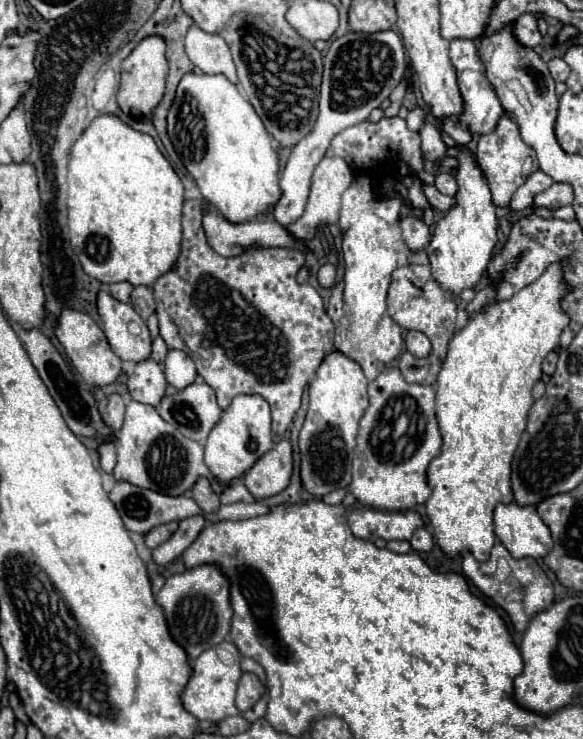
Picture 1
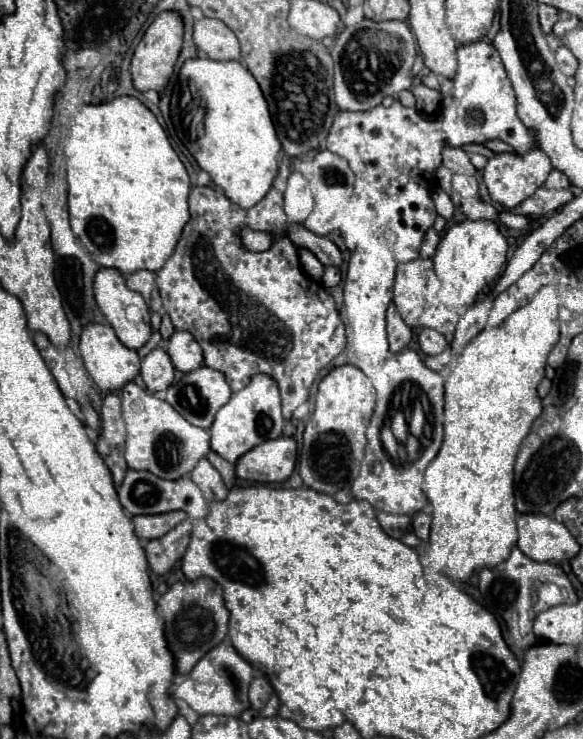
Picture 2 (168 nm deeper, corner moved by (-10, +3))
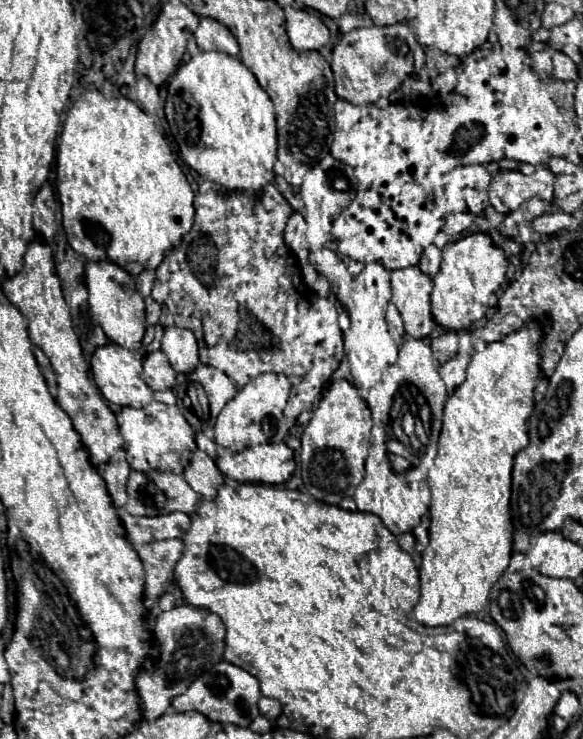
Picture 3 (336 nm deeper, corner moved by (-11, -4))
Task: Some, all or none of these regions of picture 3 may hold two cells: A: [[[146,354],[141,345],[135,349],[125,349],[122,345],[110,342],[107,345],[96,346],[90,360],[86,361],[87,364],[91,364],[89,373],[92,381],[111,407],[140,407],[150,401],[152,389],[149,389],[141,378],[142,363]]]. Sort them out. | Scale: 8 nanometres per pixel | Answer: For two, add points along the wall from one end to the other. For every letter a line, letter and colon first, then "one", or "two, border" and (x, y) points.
A: one

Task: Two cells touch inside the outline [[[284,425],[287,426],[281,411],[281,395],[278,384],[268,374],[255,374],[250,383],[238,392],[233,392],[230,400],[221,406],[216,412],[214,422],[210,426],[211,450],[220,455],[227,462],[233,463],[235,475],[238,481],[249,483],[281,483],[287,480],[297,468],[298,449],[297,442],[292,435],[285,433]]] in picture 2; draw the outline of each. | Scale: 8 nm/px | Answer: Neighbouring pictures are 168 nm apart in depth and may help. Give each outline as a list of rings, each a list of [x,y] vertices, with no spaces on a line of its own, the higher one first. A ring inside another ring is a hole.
[[[255,374],[246,387],[238,392],[233,392],[230,400],[216,412],[214,422],[212,422],[212,426],[209,429],[211,450],[224,458],[224,460],[227,460],[227,462],[236,463],[240,456],[243,456],[254,446],[284,435],[285,430],[282,430],[284,425],[287,426],[287,423],[281,411],[281,395],[278,384],[268,374]]]
[[[284,433],[280,438],[254,446],[233,463],[238,481],[249,483],[281,483],[297,468],[297,442]]]

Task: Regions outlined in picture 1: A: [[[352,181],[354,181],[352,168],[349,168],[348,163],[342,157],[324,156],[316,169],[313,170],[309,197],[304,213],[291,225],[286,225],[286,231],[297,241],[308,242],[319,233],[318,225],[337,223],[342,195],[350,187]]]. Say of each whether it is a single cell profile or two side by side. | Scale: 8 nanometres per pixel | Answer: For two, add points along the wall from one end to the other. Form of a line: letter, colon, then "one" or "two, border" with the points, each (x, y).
A: one

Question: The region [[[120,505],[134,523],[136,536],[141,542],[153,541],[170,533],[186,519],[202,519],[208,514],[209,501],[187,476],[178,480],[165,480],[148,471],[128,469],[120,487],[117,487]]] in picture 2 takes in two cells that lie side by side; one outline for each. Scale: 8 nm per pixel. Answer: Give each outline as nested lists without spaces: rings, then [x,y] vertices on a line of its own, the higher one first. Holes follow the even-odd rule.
[[[128,469],[120,487],[117,487],[120,505],[124,507],[127,516],[142,514],[162,514],[173,510],[183,510],[191,519],[202,519],[208,514],[209,501],[202,491],[187,476],[178,480],[165,480],[148,471]]]
[[[173,510],[169,513],[131,516],[131,519],[134,523],[136,536],[141,542],[147,542],[170,533],[170,530],[173,530],[176,525],[190,519],[190,517],[183,510]]]

